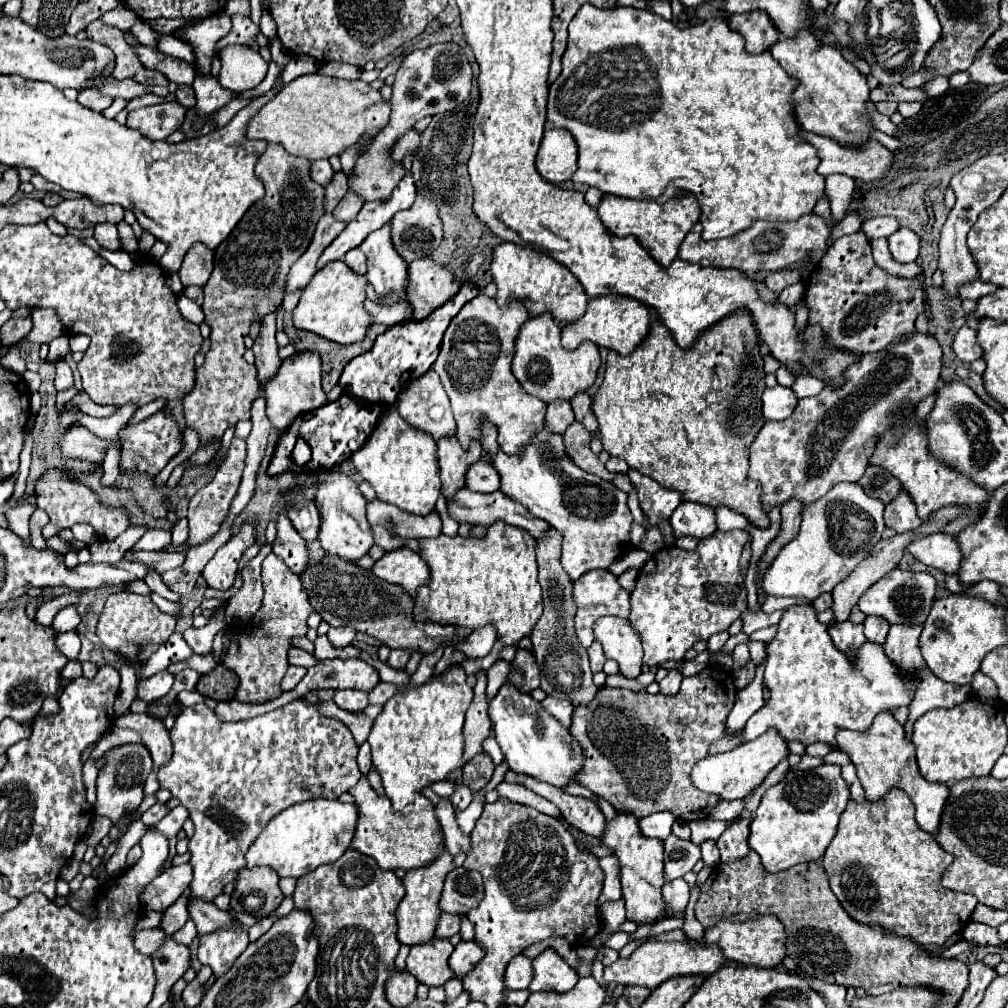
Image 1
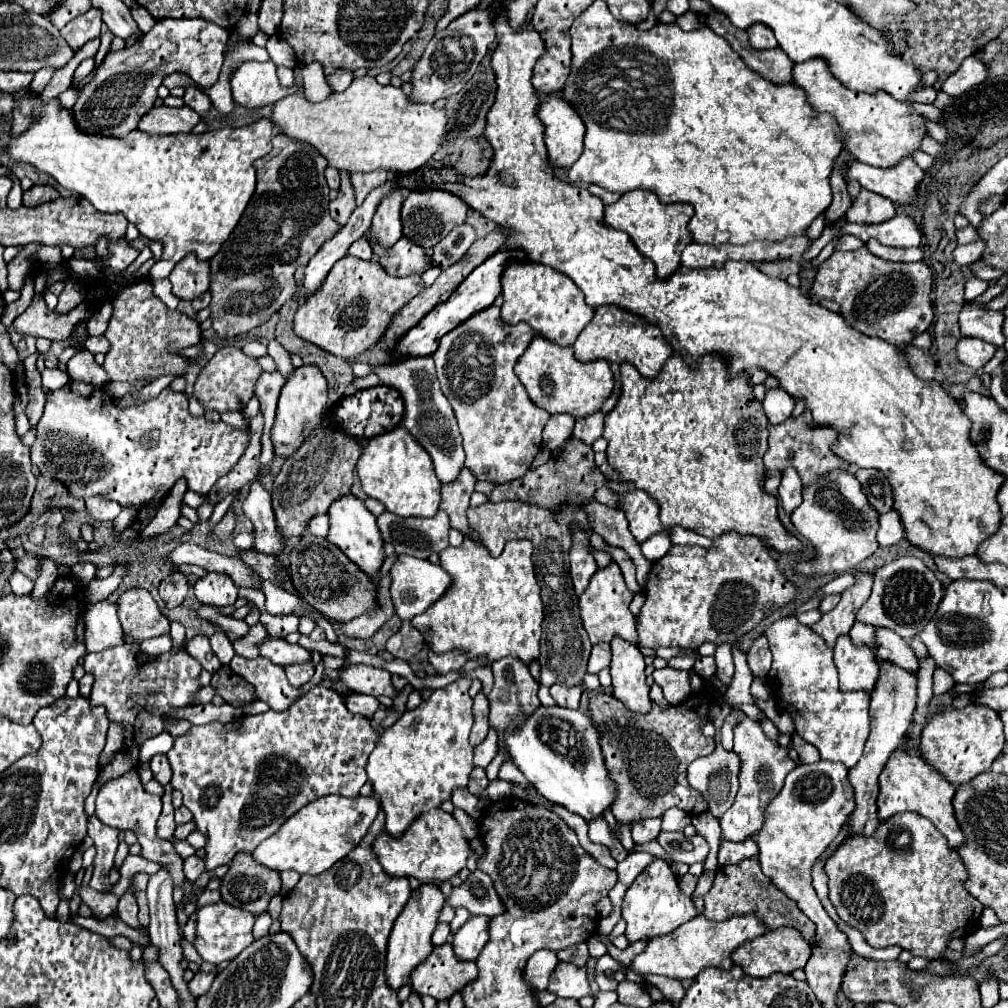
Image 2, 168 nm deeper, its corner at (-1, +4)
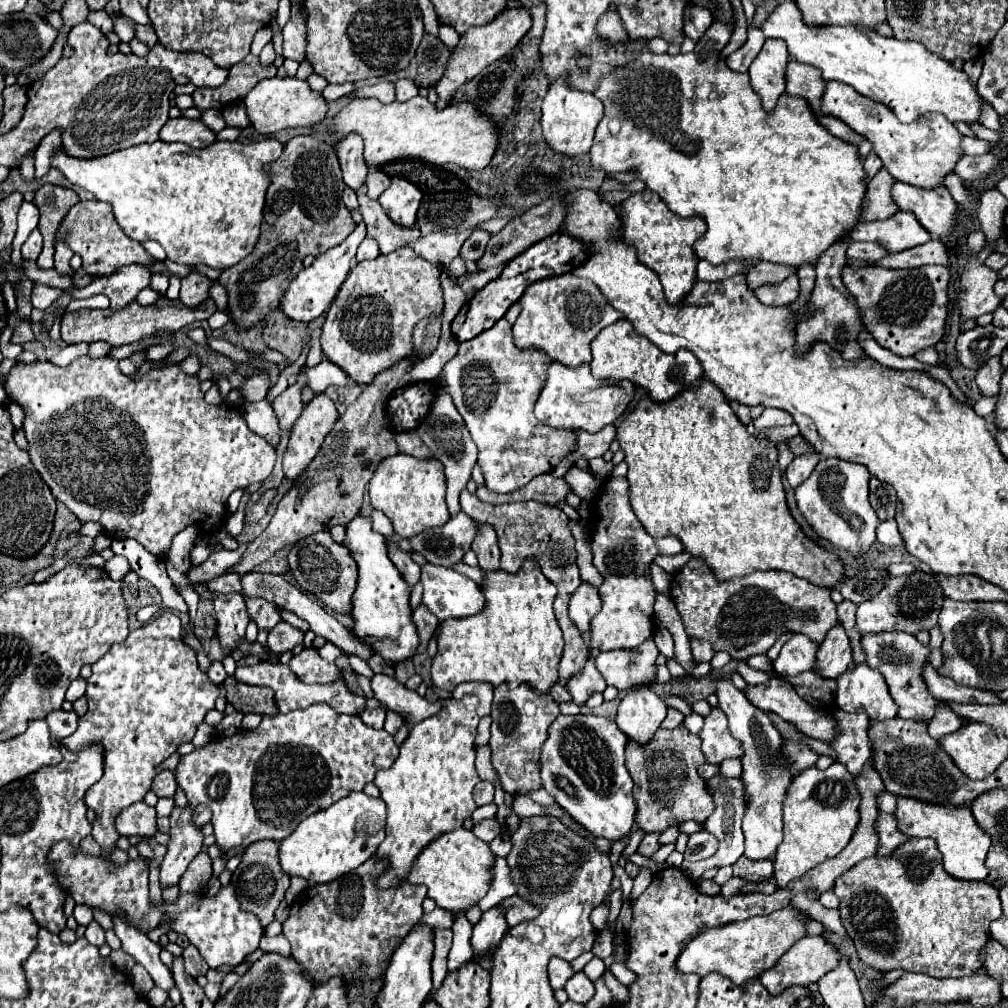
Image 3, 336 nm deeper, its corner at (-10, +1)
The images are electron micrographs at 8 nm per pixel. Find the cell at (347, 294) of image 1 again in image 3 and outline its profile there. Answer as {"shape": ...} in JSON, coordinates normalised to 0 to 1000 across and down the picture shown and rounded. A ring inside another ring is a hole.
{"shape":[[[401,245],[369,259],[357,259],[349,265],[323,311],[317,342],[321,352],[339,364],[347,376],[367,380],[373,370],[409,352],[409,322],[438,307],[437,269],[407,245]]]}

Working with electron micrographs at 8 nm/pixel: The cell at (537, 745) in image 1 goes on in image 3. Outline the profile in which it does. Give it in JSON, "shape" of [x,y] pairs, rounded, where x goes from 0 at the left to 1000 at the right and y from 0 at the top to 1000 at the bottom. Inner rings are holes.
{"shape":[[[554,709],[544,723],[544,733],[536,743],[538,781],[552,797],[589,828],[605,834],[619,830],[631,807],[627,791],[627,771],[619,759],[623,731],[613,719],[593,709]]]}

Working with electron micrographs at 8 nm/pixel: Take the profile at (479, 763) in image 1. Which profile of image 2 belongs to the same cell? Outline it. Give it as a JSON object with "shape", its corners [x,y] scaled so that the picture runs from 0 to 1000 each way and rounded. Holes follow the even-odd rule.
{"shape":[[[469,762],[467,770],[465,770],[465,780],[463,780],[463,784],[465,784],[469,790],[479,790],[483,778],[485,778],[485,774],[483,774],[483,770],[481,770],[481,764],[479,764],[479,762]]]}

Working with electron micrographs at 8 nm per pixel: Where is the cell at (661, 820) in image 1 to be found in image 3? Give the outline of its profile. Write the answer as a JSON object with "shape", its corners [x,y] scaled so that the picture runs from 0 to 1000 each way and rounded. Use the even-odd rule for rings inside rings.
{"shape":[[[641,826],[639,832],[637,832],[637,836],[635,836],[635,840],[633,840],[633,846],[639,848],[639,850],[643,850],[649,844],[653,844],[653,840],[655,840],[653,830],[655,830],[655,826]]]}

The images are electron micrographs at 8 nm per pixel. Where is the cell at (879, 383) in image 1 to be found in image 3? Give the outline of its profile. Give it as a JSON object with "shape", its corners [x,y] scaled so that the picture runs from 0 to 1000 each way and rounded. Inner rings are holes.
{"shape":[[[796,432],[786,434],[786,436],[782,436],[780,439],[782,439],[784,447],[788,449],[788,453],[794,453],[794,451],[800,451],[800,449],[810,449],[810,445],[808,445],[802,438],[798,438],[798,434],[796,434]]]}

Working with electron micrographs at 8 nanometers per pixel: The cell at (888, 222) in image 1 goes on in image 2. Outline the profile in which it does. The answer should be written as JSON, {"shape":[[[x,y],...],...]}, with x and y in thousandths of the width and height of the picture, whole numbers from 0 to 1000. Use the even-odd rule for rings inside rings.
{"shape":[[[854,187],[850,196],[846,196],[844,206],[840,208],[840,220],[850,222],[870,222],[886,214],[888,214],[888,202],[858,187]]]}

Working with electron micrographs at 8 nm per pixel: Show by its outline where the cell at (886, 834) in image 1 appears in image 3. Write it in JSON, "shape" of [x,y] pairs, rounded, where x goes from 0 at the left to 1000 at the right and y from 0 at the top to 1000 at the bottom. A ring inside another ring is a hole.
{"shape":[[[905,830],[889,840],[883,848],[867,848],[849,856],[827,876],[833,892],[833,910],[845,930],[853,951],[867,961],[909,963],[923,969],[956,969],[974,959],[970,945],[982,930],[982,914],[994,908],[990,882],[978,874],[956,874],[940,868],[935,860],[935,846],[927,832]]]}

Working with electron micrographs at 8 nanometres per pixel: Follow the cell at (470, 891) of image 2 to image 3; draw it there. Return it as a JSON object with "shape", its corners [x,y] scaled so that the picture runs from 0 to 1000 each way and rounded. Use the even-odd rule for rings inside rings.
{"shape":[[[502,890],[494,896],[498,902],[500,902],[500,910],[504,914],[504,918],[514,918],[518,914],[528,914],[534,910],[536,902],[532,902],[528,896],[520,894],[518,890]]]}

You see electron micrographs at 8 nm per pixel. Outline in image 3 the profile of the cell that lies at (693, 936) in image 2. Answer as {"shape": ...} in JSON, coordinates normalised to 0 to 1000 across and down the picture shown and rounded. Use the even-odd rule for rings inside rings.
{"shape":[[[782,898],[764,908],[752,908],[740,914],[700,922],[681,936],[671,951],[671,961],[675,965],[690,965],[694,969],[710,963],[722,969],[728,977],[736,977],[738,973],[752,969],[756,961],[764,961],[768,953],[778,947],[794,930],[798,930],[794,904]]]}

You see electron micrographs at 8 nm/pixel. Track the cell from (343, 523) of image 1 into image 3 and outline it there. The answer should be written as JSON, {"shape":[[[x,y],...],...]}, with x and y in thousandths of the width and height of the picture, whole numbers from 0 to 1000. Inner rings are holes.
{"shape":[[[353,511],[343,521],[341,543],[347,545],[355,561],[355,582],[349,592],[351,628],[365,636],[383,636],[383,638],[371,638],[371,642],[373,642],[373,648],[377,648],[389,660],[403,652],[409,652],[415,642],[415,628],[409,618],[409,608],[405,602],[407,582],[401,578],[395,564],[385,555],[383,533],[369,525],[367,513]]]}

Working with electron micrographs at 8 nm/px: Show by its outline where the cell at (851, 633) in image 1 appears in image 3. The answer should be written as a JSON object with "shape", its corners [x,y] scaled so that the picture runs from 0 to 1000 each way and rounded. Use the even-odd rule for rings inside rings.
{"shape":[[[851,658],[847,664],[835,668],[831,674],[829,697],[837,705],[859,703],[863,713],[879,715],[889,711],[889,697],[877,680],[877,670],[863,664],[859,658]]]}

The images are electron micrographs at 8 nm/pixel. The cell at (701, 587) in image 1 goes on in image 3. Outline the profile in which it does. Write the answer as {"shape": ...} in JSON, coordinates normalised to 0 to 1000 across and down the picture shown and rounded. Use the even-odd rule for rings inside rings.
{"shape":[[[687,553],[683,561],[669,570],[665,594],[669,596],[685,634],[702,636],[708,646],[722,646],[728,654],[742,654],[746,650],[760,648],[780,626],[800,628],[810,638],[815,638],[821,624],[833,616],[847,636],[847,658],[859,656],[858,648],[853,644],[853,628],[847,620],[849,600],[837,594],[831,600],[829,614],[829,598],[823,594],[823,584],[802,578],[786,568],[762,564],[714,576],[698,555]]]}

